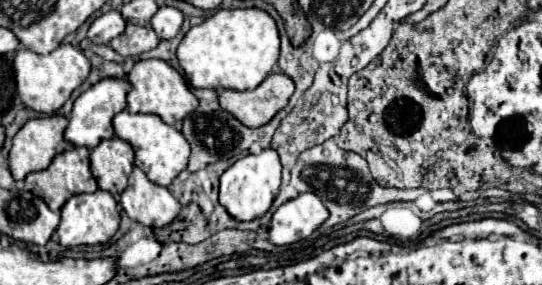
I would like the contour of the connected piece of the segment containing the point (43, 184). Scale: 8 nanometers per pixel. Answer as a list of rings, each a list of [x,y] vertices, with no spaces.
[[[72,148],[72,150],[66,150],[66,152],[58,154],[46,170],[28,174],[24,178],[23,190],[40,196],[52,212],[58,212],[62,208],[62,204],[74,194],[96,192],[98,184],[96,184],[92,172],[90,172],[90,150],[88,148]]]

